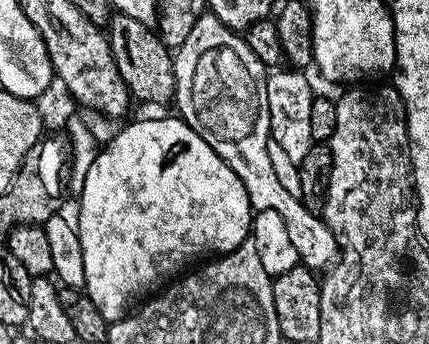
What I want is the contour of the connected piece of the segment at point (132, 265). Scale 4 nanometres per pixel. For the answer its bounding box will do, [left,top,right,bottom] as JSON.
[75,117,255,324]

